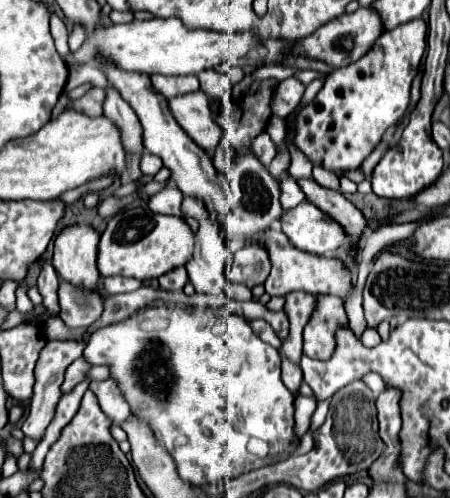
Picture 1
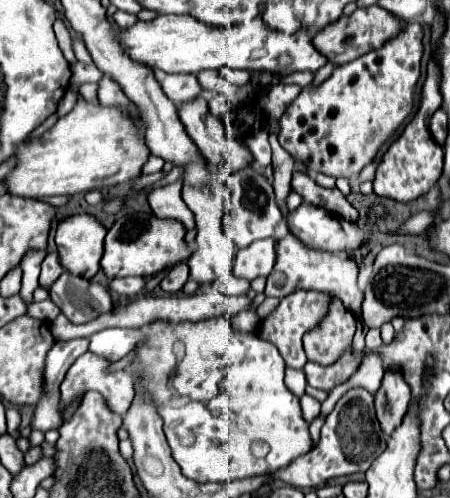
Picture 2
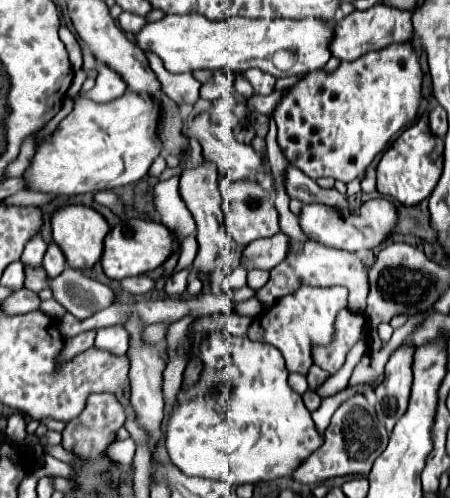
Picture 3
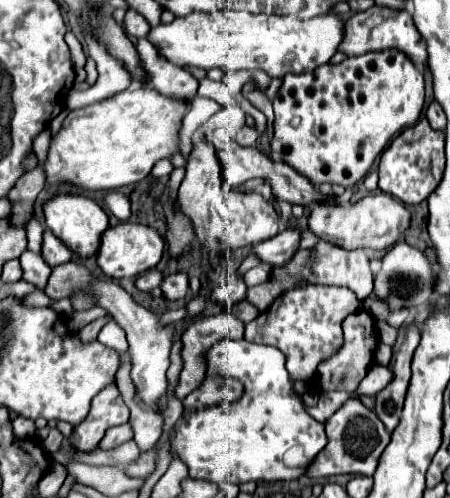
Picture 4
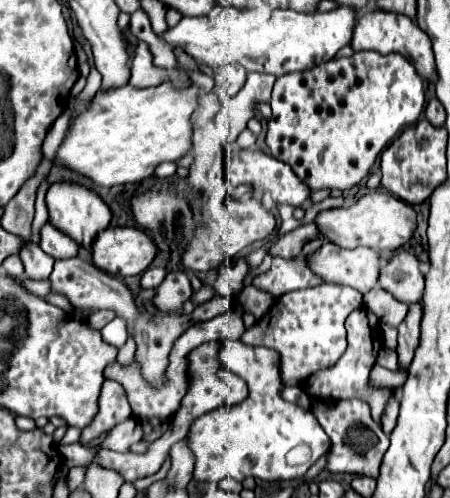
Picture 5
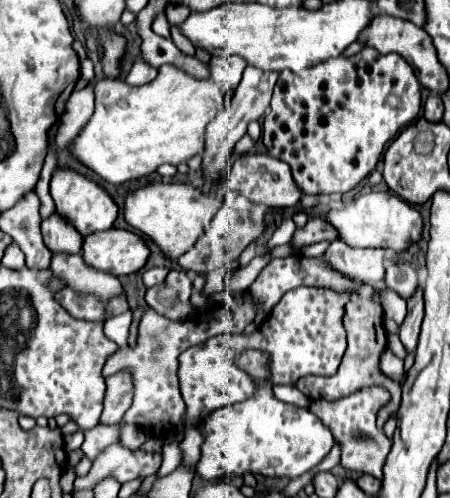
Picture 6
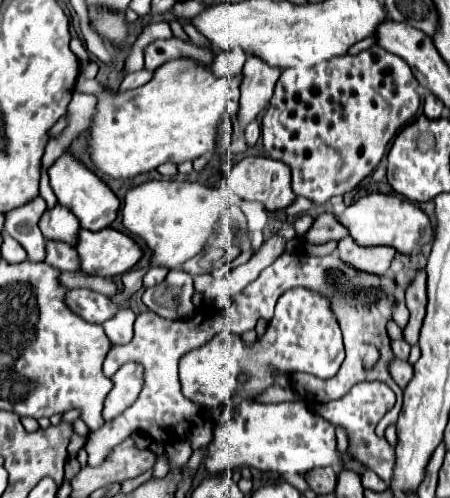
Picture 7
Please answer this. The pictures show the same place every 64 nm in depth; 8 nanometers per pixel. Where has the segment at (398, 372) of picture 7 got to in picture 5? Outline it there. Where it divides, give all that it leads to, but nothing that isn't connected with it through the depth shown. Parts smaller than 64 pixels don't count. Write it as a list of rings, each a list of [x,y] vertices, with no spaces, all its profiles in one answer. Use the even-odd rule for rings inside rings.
[[[382,348],[378,352],[378,360],[376,360],[380,366],[388,368],[388,370],[398,370],[398,358],[396,358],[396,352],[390,350],[390,348]]]

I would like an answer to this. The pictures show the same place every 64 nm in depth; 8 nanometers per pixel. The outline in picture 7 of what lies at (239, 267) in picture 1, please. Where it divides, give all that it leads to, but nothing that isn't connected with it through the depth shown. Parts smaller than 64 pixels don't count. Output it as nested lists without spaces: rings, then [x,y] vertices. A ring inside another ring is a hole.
[[[324,212],[318,214],[310,226],[310,230],[304,234],[304,240],[310,244],[324,244],[328,240],[340,240],[348,236],[348,232],[344,230],[342,224],[338,224],[338,220],[334,218],[332,212]]]

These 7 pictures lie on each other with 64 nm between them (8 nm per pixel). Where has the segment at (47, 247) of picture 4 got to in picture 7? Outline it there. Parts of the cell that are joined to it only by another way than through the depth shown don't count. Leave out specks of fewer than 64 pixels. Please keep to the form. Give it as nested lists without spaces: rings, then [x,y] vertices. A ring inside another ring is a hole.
[[[54,206],[52,210],[44,212],[40,220],[40,230],[46,240],[66,242],[72,248],[76,248],[80,226],[78,226],[76,216],[72,216],[72,212],[64,210],[62,206]]]

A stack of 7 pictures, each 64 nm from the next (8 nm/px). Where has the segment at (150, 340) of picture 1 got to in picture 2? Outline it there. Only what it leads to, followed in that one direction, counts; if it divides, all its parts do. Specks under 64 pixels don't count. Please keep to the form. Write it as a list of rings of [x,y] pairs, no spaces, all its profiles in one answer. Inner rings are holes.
[[[218,316],[218,318],[208,318],[208,320],[200,320],[200,322],[178,322],[178,324],[170,324],[170,322],[150,322],[146,326],[140,326],[140,328],[104,328],[100,332],[94,332],[90,336],[90,346],[88,350],[108,362],[116,362],[116,360],[122,360],[128,356],[128,352],[136,352],[132,364],[126,368],[126,372],[132,376],[132,378],[140,378],[142,380],[142,388],[148,396],[148,400],[156,406],[162,422],[164,422],[164,434],[168,438],[168,446],[172,448],[172,456],[174,460],[178,462],[178,466],[182,468],[182,474],[194,482],[232,482],[232,480],[238,480],[238,478],[248,478],[248,476],[260,476],[260,474],[270,474],[278,468],[284,468],[288,466],[294,458],[306,454],[312,444],[310,444],[310,436],[308,436],[308,424],[302,420],[302,414],[300,414],[300,402],[298,398],[286,388],[284,384],[284,360],[278,352],[278,348],[272,344],[272,342],[266,342],[262,340],[260,336],[256,336],[256,332],[242,332],[234,326],[232,318],[224,318],[224,316]],[[256,440],[262,440],[270,446],[270,452],[264,456],[264,458],[256,458],[252,452],[250,452],[250,446],[252,442]]]

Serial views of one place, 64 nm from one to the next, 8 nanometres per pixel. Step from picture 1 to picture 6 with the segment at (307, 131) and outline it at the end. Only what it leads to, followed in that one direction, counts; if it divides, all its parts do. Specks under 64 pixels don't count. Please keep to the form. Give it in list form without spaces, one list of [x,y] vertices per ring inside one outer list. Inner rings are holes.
[[[366,46],[350,58],[338,56],[302,72],[280,72],[270,112],[262,124],[262,138],[268,154],[292,168],[292,176],[304,194],[342,194],[358,186],[374,170],[386,144],[418,118],[420,106],[420,82],[412,66],[400,54],[380,54]]]

